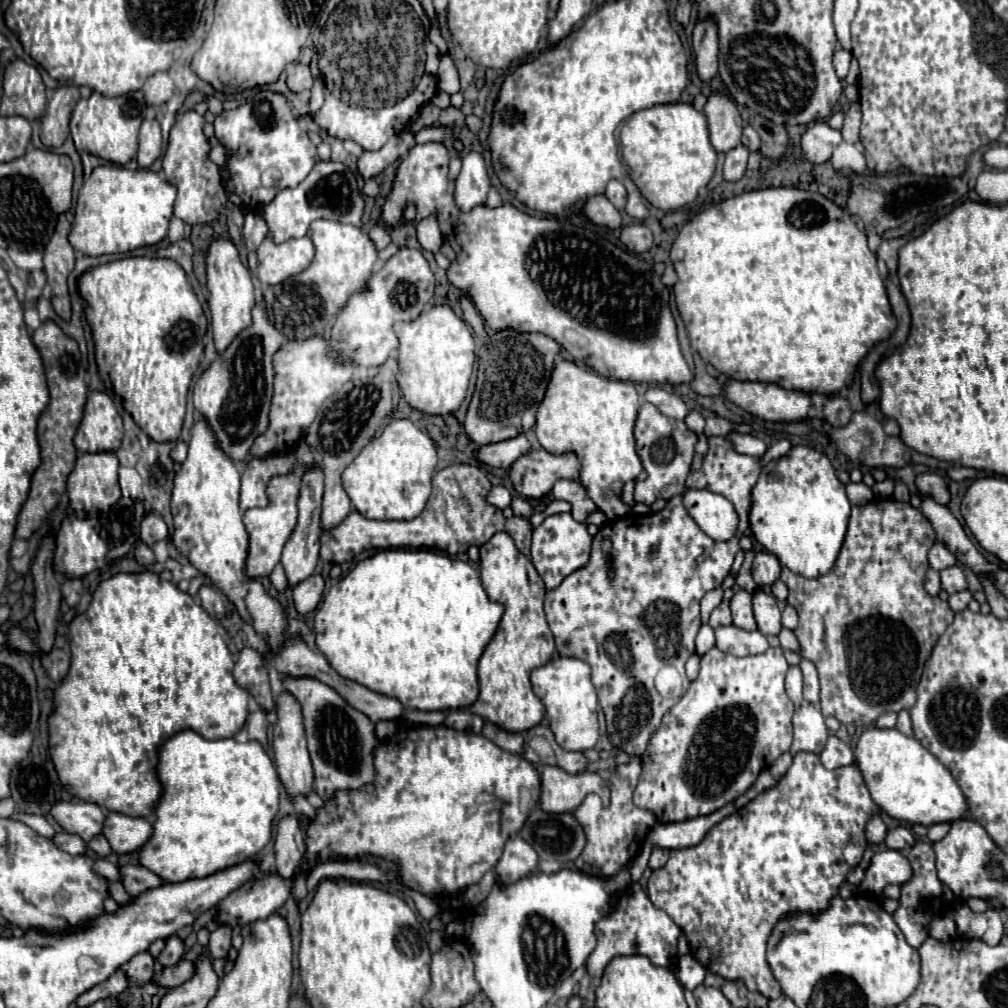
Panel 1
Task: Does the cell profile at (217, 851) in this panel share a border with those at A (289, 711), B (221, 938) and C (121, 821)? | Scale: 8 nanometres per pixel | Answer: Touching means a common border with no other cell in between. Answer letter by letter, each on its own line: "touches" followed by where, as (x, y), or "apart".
A: touches (275, 768)
B: apart
C: touches (149, 836)

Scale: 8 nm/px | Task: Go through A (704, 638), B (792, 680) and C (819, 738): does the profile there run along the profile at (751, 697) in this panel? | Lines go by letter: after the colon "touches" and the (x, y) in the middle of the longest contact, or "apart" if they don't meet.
A: touches (707, 651)
B: touches (785, 689)
C: touches (792, 729)

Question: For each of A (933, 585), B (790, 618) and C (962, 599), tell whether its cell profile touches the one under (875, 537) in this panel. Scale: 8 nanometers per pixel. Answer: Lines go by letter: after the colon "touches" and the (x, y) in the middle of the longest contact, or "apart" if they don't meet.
A: touches (925, 588)
B: touches (796, 613)
C: touches (950, 607)

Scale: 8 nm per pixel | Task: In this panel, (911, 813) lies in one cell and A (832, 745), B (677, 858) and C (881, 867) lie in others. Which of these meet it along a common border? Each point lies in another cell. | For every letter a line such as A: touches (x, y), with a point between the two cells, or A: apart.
A: touches (853, 754)
B: touches (866, 786)
C: apart

